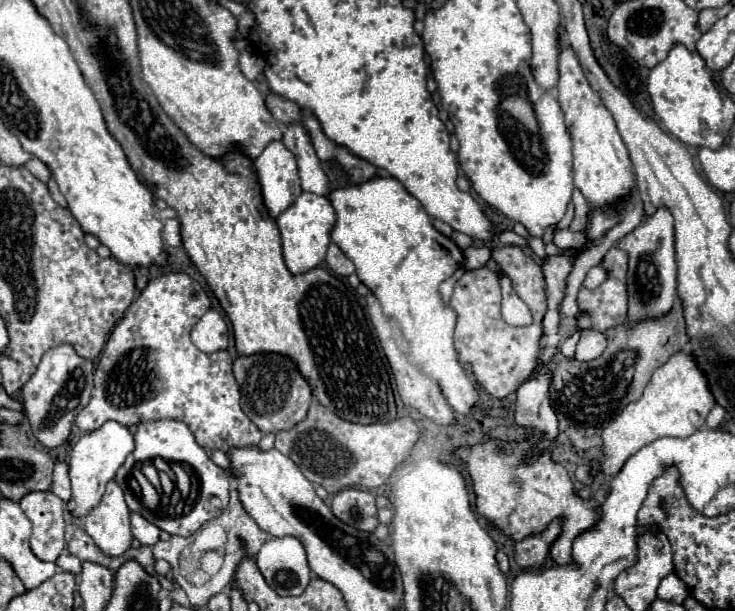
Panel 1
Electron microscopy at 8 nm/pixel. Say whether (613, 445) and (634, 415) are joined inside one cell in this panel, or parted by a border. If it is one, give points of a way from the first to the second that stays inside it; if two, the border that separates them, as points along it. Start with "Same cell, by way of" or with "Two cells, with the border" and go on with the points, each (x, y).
Same cell, by way of (623, 429)

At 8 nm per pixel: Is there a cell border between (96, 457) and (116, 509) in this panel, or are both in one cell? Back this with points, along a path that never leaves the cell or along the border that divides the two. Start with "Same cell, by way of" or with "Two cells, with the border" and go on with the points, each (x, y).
Two cells, with the border (83, 518), (100, 503), (107, 484), (115, 480)

